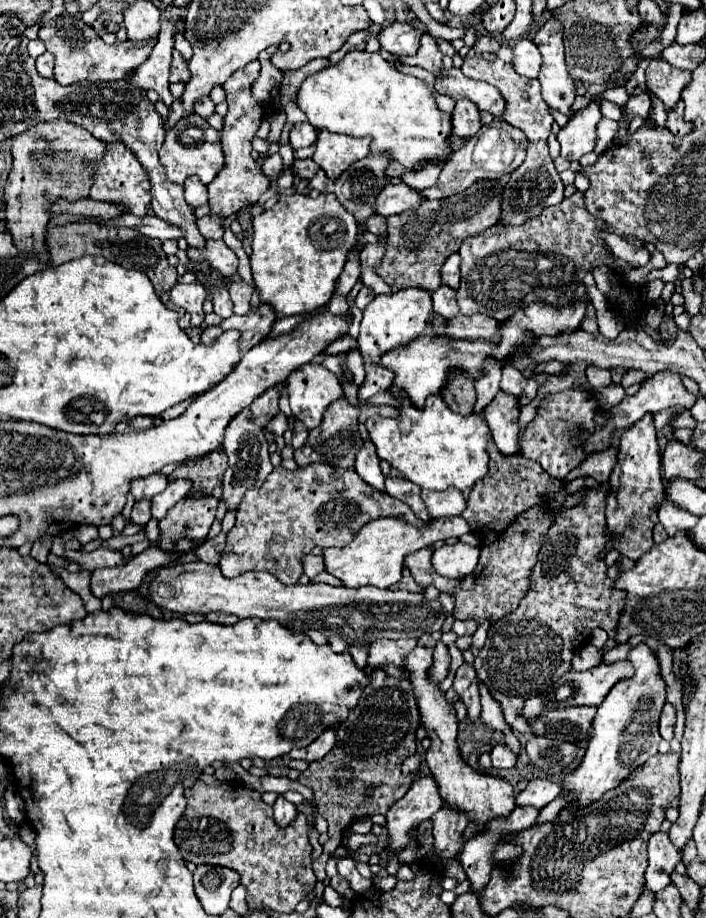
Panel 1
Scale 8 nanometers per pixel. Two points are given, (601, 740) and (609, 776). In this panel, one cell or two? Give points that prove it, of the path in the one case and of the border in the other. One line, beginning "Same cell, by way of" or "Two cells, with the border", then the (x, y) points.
Same cell, by way of (610, 758)

